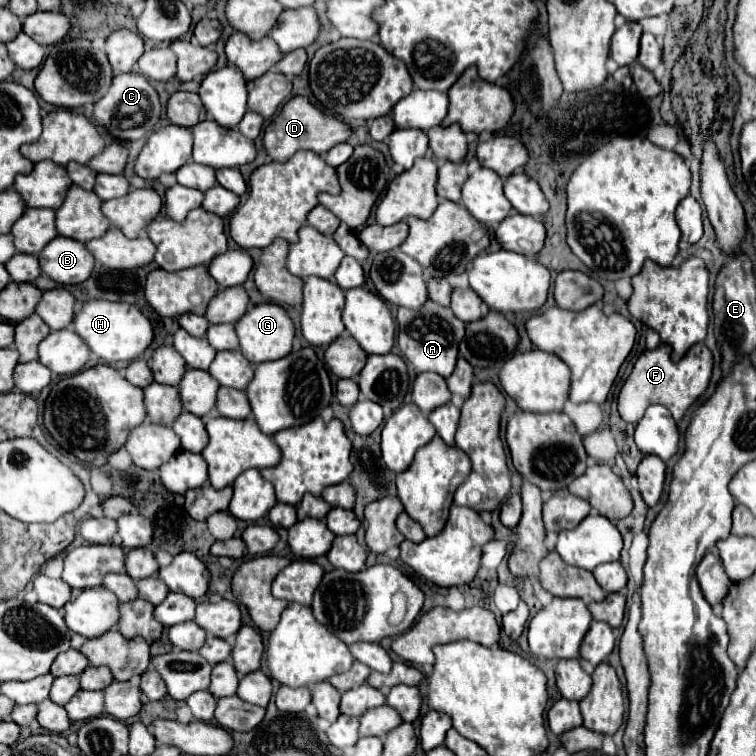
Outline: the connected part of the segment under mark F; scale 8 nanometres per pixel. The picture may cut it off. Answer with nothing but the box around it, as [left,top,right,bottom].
[619,342,713,424]

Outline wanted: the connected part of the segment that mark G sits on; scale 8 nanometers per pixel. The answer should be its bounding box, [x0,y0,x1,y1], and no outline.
[235,302,295,364]

